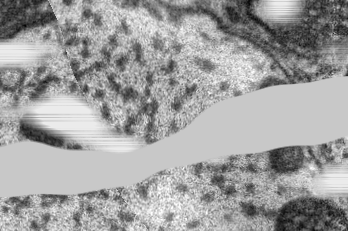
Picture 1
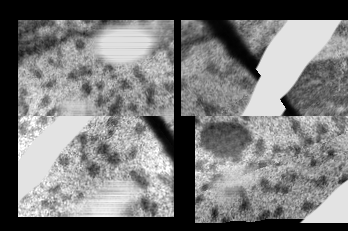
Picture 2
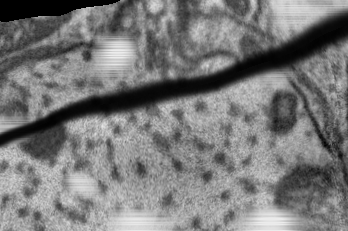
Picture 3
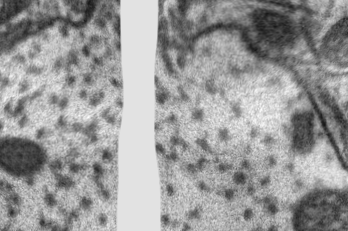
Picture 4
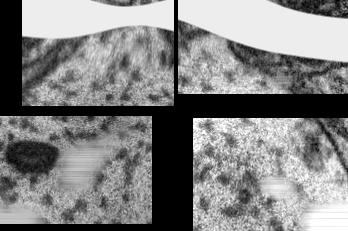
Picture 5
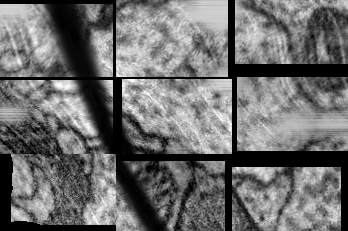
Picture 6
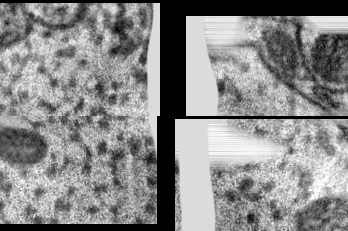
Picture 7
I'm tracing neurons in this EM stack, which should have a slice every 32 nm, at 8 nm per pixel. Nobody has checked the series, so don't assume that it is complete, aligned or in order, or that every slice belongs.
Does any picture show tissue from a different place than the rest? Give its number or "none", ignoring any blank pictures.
6

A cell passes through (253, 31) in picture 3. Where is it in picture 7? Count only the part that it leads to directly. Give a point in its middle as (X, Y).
(278, 42)

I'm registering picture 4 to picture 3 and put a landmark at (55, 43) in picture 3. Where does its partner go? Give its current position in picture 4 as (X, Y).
(35, 15)

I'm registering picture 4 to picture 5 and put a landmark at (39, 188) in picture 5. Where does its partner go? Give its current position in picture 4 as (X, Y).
(38, 189)

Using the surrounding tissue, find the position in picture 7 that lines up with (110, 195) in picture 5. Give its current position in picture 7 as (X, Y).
(100, 181)

